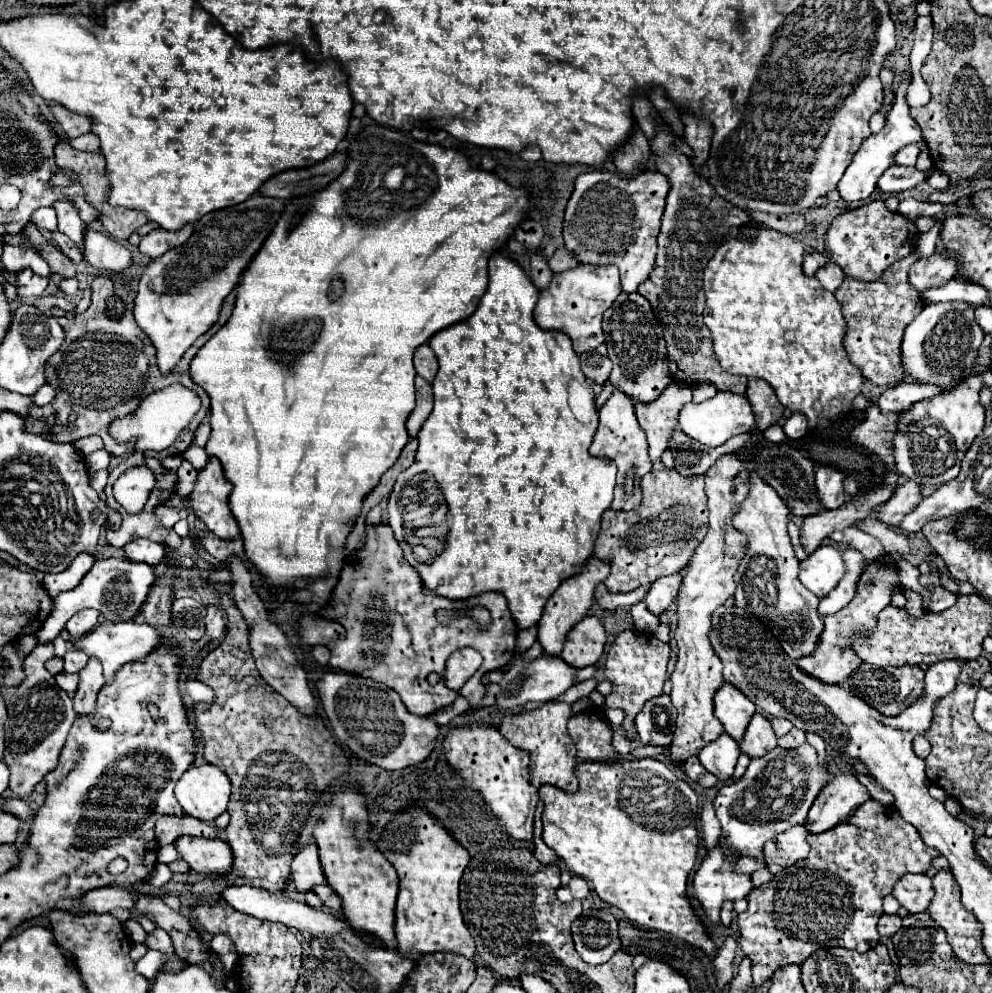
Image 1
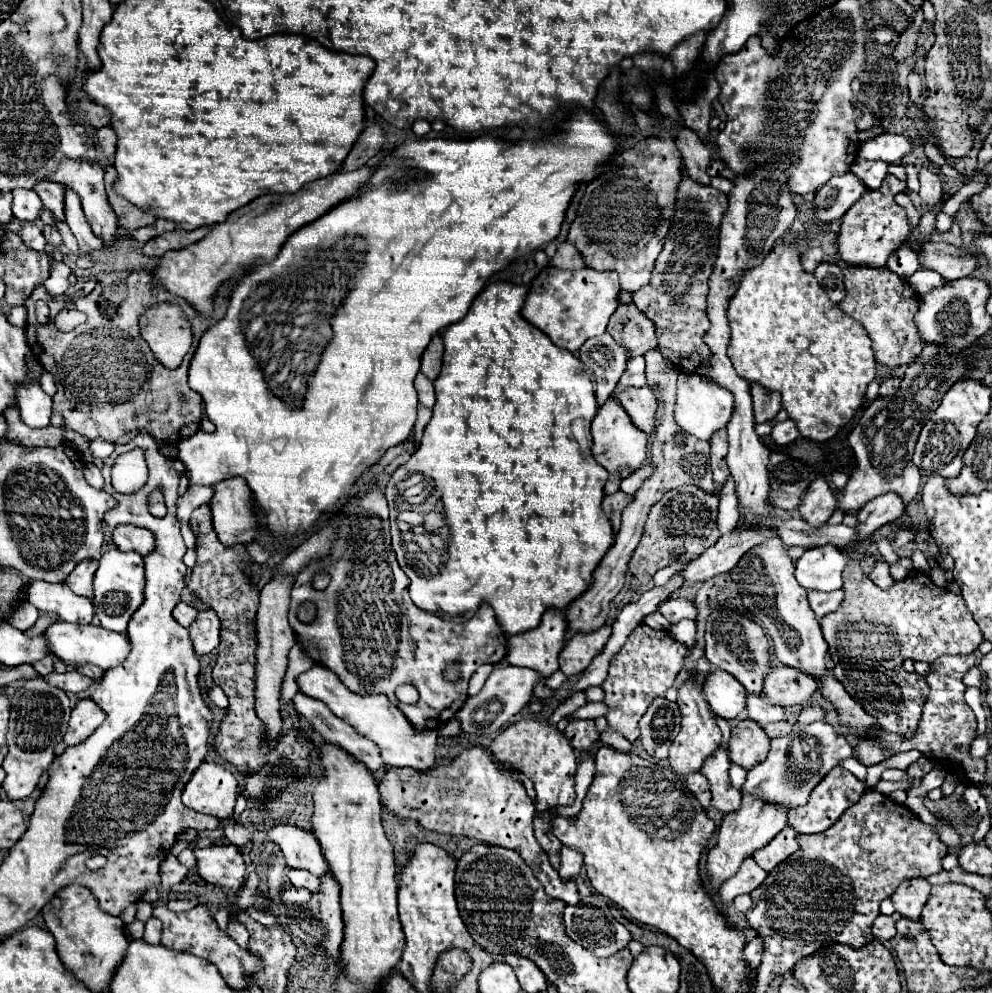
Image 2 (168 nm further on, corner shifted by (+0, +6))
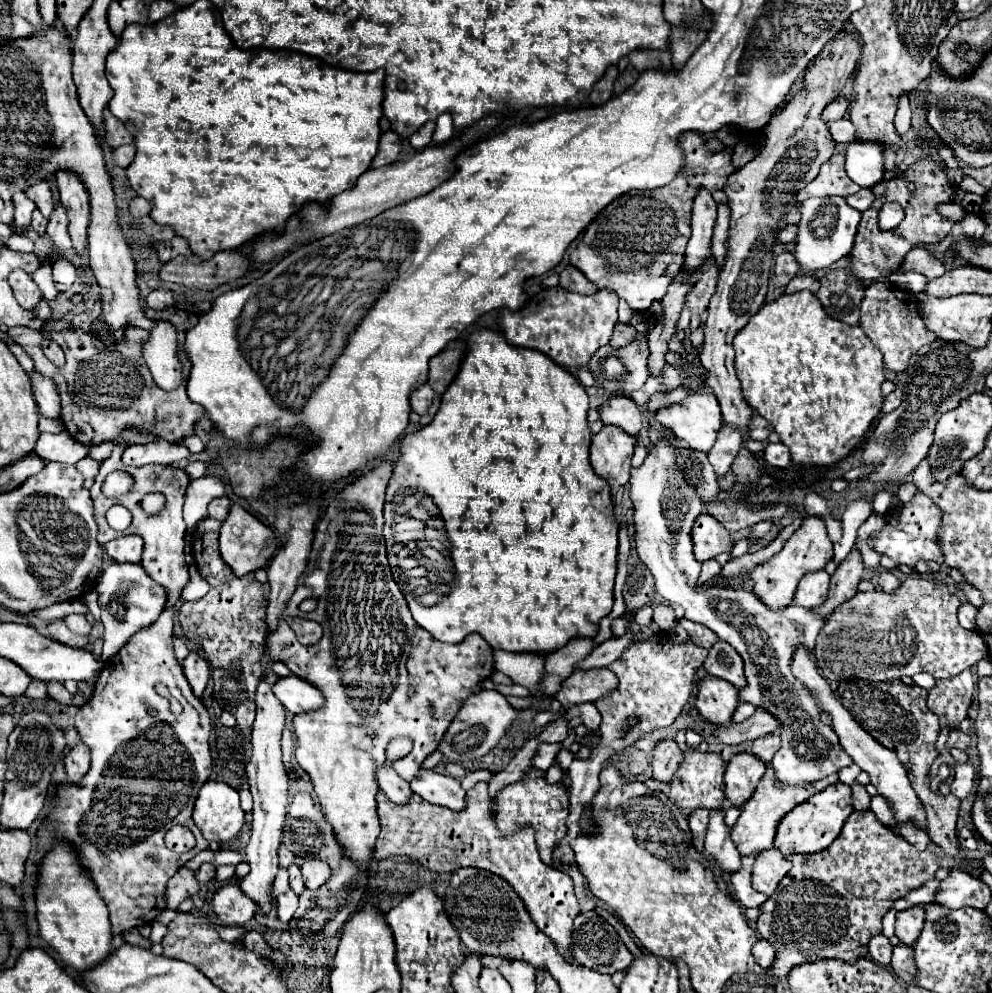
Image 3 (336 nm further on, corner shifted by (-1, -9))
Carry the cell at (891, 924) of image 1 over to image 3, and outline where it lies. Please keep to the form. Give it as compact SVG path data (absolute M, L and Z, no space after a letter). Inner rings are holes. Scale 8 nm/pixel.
M875 935L869 941L869 955L879 965L889 965L891 963L891 951L893 951L893 945L889 943L889 939L885 935Z

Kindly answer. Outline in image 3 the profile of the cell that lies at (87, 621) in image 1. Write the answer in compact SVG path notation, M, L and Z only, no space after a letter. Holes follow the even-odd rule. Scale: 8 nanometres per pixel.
M73 613L73 615L63 617L61 621L63 621L73 633L77 633L77 635L89 635L89 633L91 633L91 623L85 619L85 615Z

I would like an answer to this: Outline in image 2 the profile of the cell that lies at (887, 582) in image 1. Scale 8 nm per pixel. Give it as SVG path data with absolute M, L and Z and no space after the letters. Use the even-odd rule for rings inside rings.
M774 666L764 678L764 692L768 704L774 706L802 706L816 692L818 680L788 666Z

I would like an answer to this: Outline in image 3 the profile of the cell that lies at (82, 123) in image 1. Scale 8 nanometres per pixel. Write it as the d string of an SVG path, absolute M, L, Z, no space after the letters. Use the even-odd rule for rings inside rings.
M107 109L103 111L103 131L105 131L105 141L111 147L121 147L125 143L133 143L133 137L127 131L127 127L123 125L123 121L115 119Z

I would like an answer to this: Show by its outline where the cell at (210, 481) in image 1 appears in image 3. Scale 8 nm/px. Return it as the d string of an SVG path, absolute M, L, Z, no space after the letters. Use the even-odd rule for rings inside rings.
M233 503L227 519L221 523L221 533L219 533L219 551L223 561L239 575L247 575L251 571L265 567L267 561L273 557L275 547L277 547L275 533L247 509L243 509L239 503Z

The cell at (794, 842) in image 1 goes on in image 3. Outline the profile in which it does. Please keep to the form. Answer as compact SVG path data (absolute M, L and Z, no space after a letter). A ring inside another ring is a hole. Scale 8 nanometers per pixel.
M767 849L753 863L753 887L767 897L773 895L779 881L789 873L791 861L777 849Z

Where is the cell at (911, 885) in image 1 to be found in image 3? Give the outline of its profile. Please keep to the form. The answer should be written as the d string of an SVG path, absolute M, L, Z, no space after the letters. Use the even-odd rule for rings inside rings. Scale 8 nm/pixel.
M921 905L899 911L897 921L895 921L895 935L901 939L901 943L915 945L923 929L923 921L925 921L925 911Z

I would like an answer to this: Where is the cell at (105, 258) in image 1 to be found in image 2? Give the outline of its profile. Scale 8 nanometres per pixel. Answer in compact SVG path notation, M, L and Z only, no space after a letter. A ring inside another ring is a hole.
M64 188L64 216L66 216L66 222L72 230L72 234L76 236L78 246L84 254L104 248L102 240L98 236L94 236L84 212L82 212L82 206L80 206L76 192L70 192L70 188Z

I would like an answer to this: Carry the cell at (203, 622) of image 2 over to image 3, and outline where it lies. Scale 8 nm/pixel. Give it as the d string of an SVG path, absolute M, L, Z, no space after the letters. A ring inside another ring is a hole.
M191 651L183 661L183 673L187 675L187 681L191 683L195 695L201 697L209 677L211 677L211 667L209 667L209 661L205 659L203 651Z

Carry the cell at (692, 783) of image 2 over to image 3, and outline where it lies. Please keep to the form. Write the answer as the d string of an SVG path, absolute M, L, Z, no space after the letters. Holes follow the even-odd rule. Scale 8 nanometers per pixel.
M697 807L689 815L689 827L693 831L693 843L695 847L703 849L703 839L705 839L705 827L707 827L707 815L709 811L703 807Z

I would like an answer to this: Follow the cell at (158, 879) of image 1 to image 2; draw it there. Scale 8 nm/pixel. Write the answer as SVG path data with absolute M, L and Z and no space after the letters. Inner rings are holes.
M168 854L166 860L162 862L160 874L162 874L162 888L168 890L174 884L180 884L190 874L190 870L186 866L182 866L174 854Z

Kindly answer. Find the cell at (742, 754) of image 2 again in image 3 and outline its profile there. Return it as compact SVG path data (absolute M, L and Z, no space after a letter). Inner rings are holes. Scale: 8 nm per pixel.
M749 751L731 757L725 771L725 795L733 805L743 805L755 791L759 779L765 775L767 765Z

